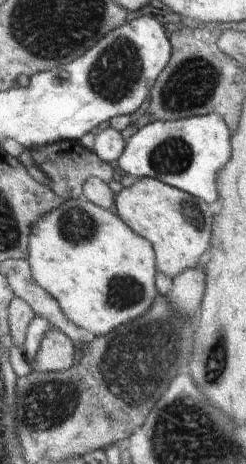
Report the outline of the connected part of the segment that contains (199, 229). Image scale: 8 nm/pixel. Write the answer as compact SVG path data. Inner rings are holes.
M140 178L132 186L124 187L116 194L114 212L136 234L145 238L153 246L155 252L156 270L164 276L174 279L182 271L195 269L201 262L202 255L210 248L210 232L212 232L212 214L208 203L192 196L183 190L167 185L153 178Z

